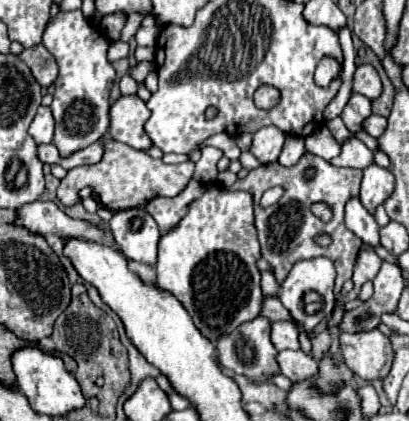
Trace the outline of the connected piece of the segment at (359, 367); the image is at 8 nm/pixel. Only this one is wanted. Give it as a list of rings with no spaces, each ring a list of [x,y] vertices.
[[[377,328],[363,332],[341,332],[339,334],[341,356],[345,364],[363,380],[385,378],[391,362],[393,350],[391,340]]]

